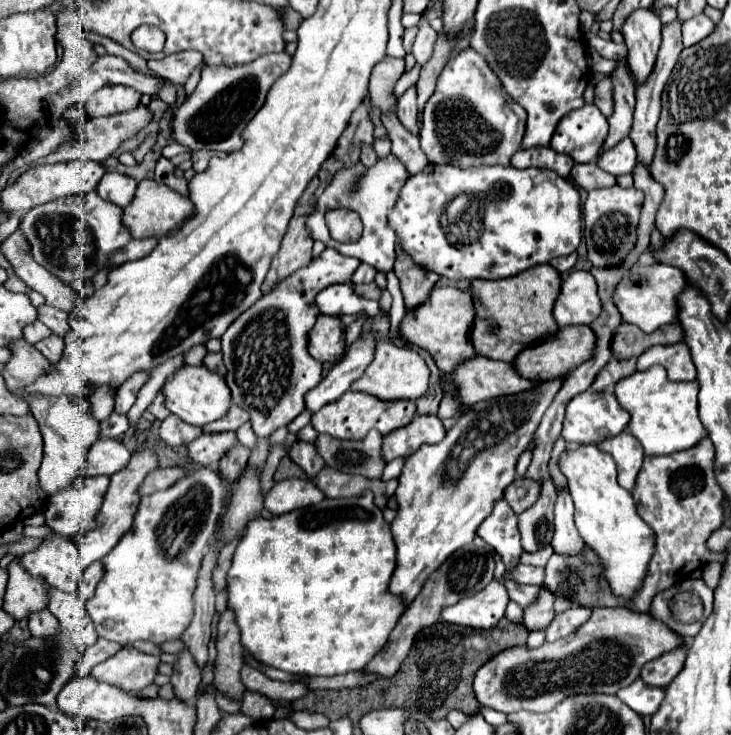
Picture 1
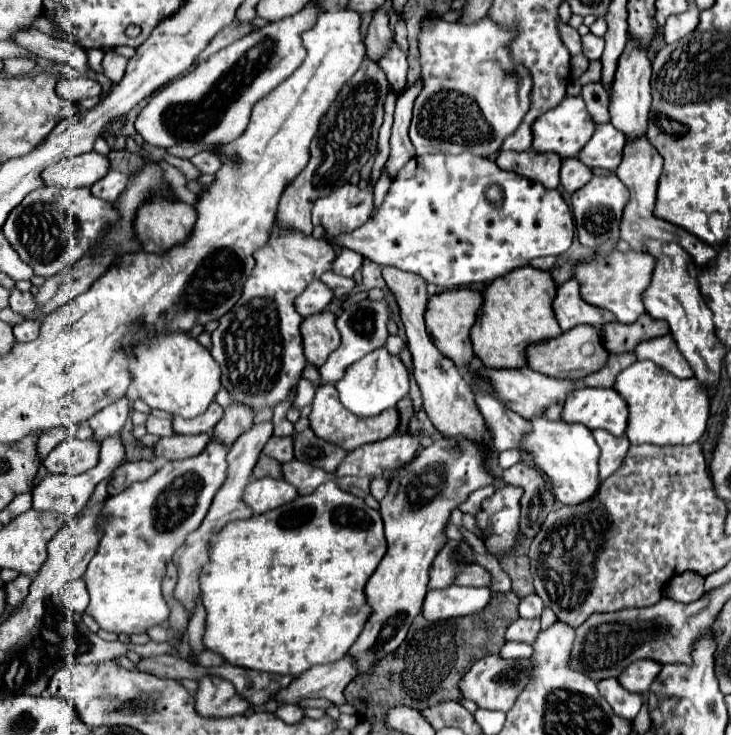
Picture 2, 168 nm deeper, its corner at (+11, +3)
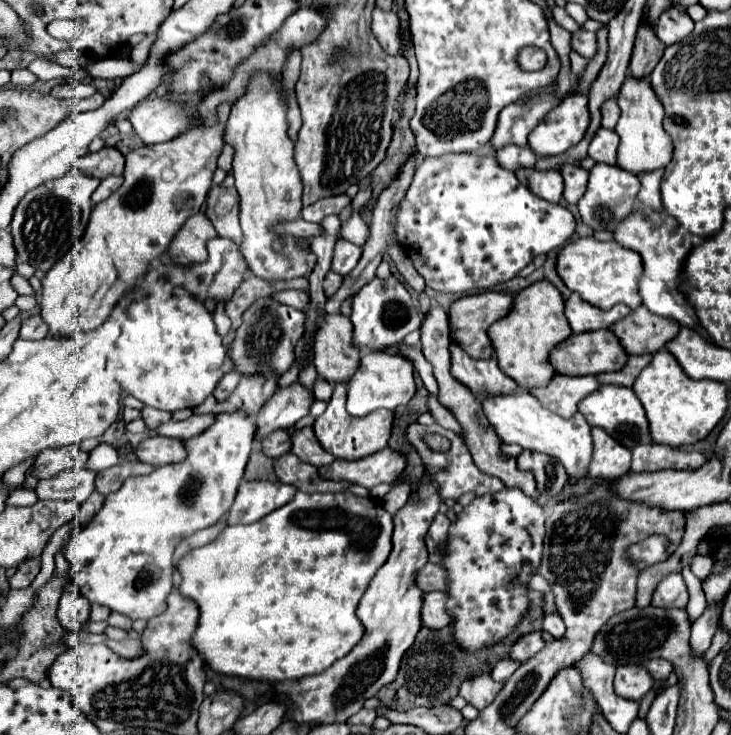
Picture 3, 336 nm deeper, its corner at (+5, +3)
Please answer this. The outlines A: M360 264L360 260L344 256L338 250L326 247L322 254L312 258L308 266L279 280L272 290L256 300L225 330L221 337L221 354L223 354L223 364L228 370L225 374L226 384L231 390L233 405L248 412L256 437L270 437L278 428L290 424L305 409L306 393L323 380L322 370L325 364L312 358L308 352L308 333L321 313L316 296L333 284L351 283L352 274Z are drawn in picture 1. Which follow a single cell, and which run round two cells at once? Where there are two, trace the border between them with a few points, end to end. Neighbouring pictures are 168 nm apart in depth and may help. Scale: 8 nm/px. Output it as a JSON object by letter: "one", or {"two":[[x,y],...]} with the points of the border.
{"A":"one"}

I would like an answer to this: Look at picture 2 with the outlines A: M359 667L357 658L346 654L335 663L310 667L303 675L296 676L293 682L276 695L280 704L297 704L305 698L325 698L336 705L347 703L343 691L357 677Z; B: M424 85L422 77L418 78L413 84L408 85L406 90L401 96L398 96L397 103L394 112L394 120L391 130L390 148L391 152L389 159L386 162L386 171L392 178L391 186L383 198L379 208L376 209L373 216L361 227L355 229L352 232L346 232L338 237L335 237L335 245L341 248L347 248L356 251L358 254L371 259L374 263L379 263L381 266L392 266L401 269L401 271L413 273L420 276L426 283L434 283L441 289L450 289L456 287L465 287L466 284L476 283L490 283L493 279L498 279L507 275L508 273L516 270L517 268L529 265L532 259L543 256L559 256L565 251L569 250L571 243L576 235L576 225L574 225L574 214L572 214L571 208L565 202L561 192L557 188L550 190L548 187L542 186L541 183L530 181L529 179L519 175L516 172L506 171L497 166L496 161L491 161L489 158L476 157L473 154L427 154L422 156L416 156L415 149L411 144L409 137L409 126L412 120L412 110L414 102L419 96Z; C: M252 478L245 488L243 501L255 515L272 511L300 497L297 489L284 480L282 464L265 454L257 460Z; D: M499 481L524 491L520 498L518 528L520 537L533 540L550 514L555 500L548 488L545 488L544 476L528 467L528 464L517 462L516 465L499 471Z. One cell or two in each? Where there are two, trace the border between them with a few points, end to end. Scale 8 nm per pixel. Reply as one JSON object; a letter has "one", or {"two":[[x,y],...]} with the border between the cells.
{"A":"one","B":{"two":[[416,156],[413,156],[394,175],[394,178]]},"C":{"two":[[283,478],[264,476],[253,479]]},"D":"one"}

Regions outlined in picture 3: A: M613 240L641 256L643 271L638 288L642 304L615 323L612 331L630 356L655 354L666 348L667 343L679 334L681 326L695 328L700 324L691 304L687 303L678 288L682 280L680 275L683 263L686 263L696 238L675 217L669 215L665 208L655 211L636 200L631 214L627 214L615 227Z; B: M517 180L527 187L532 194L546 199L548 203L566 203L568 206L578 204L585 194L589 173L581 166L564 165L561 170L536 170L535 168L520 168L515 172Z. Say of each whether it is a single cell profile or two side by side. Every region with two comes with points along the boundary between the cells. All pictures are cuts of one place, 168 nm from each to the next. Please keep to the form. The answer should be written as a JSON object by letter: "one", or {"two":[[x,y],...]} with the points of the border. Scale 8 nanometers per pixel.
{"A":{"two":[[642,305],[656,314],[676,320],[681,325]]},"B":{"two":[[560,170],[563,184],[561,193],[563,202]]}}

